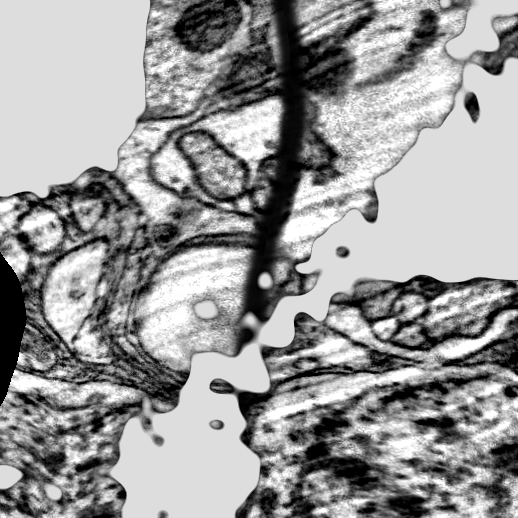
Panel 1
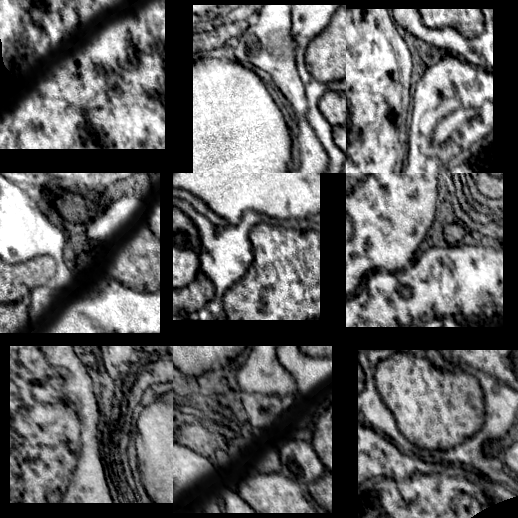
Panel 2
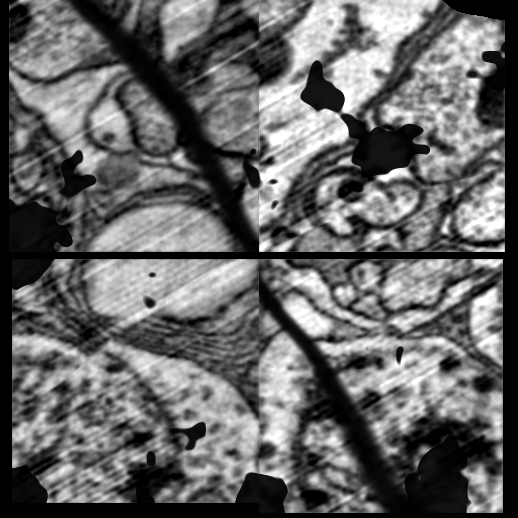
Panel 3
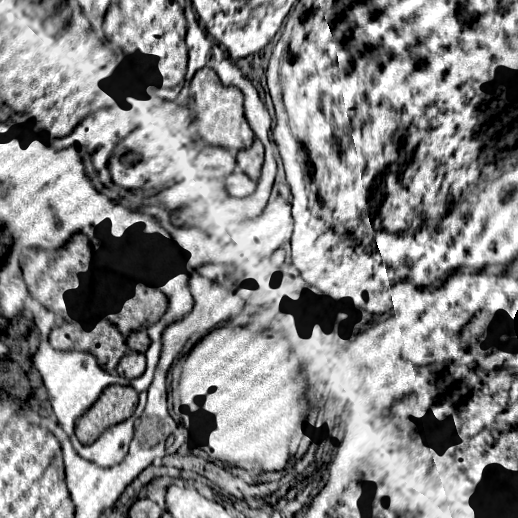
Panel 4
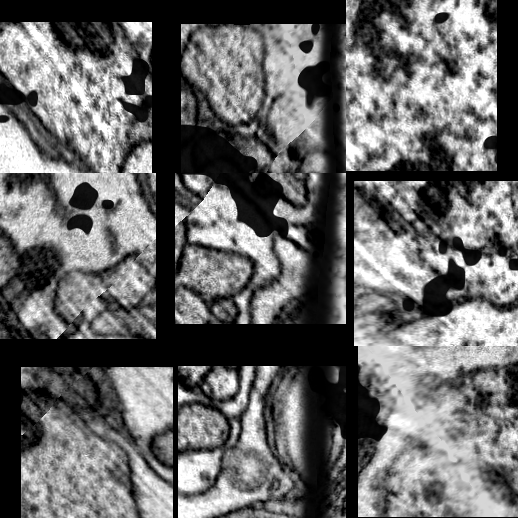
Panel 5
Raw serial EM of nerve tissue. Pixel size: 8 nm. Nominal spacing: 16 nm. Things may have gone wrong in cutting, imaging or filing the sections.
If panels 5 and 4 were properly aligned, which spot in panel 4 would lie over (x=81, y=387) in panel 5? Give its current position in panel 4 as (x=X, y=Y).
(x=16, y=379)

